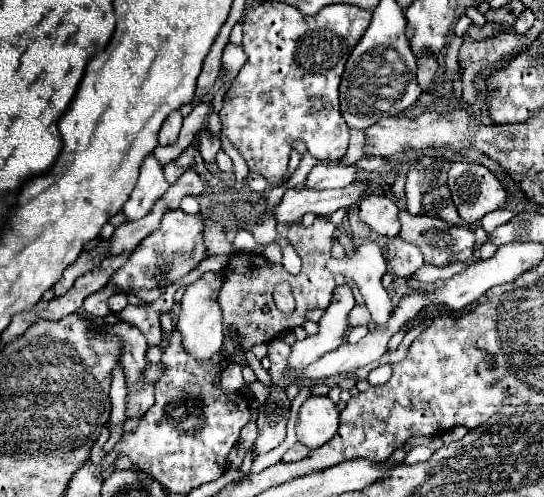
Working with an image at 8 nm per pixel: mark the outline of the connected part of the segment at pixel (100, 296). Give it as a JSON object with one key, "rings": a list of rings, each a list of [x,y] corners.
{"rings":[[[182,209],[166,211],[162,217],[162,227],[154,233],[150,233],[130,255],[124,267],[120,267],[108,281],[108,285],[84,299],[84,311],[92,317],[106,317],[110,315],[108,309],[108,297],[124,291],[140,291],[140,289],[166,289],[178,279],[186,277],[192,269],[200,265],[202,259],[206,259],[206,245],[204,245],[204,221],[202,215],[188,215]]]}

